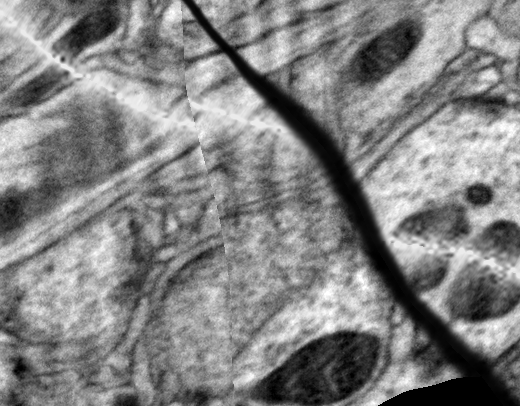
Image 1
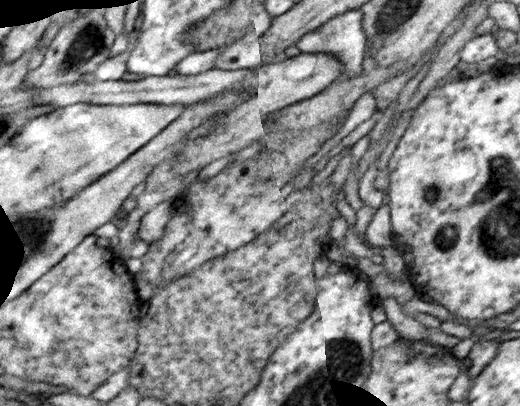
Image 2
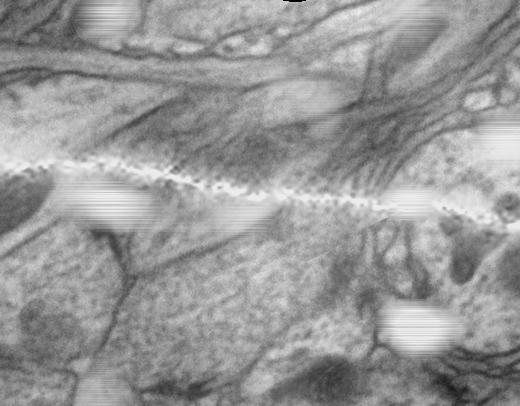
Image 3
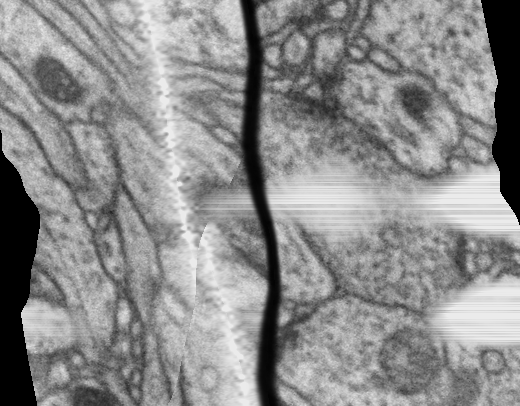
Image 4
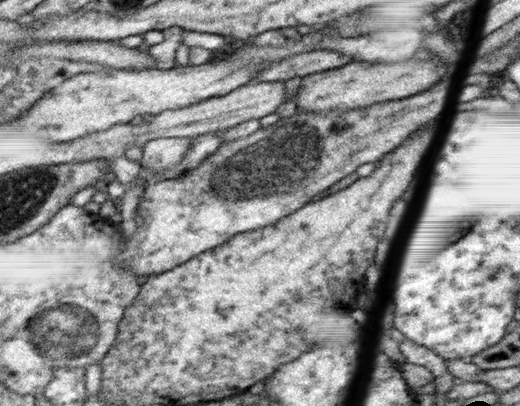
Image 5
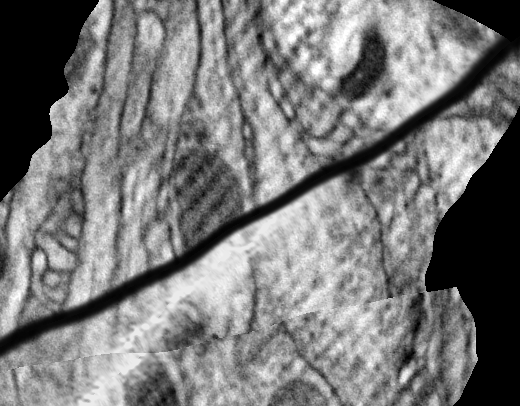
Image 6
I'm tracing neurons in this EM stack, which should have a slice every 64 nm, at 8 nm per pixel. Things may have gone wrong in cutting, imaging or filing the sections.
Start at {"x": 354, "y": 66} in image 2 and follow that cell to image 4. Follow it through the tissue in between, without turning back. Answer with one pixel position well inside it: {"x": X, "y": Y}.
{"x": 93, "y": 145}

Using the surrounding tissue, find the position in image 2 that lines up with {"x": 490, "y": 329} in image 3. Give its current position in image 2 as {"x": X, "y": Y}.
{"x": 485, "y": 292}

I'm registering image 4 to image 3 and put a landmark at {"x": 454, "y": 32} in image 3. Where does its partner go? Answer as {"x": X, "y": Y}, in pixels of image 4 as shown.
{"x": 54, "y": 50}

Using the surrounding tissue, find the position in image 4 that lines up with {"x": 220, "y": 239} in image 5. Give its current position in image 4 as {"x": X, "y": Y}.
{"x": 289, "y": 224}

